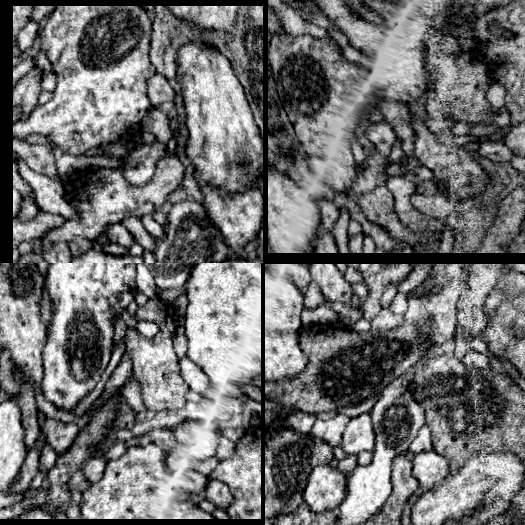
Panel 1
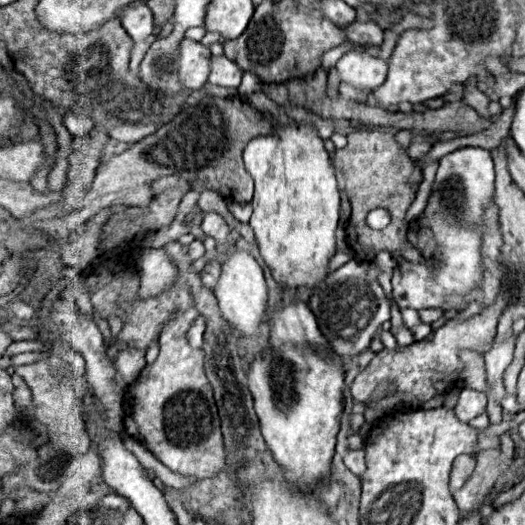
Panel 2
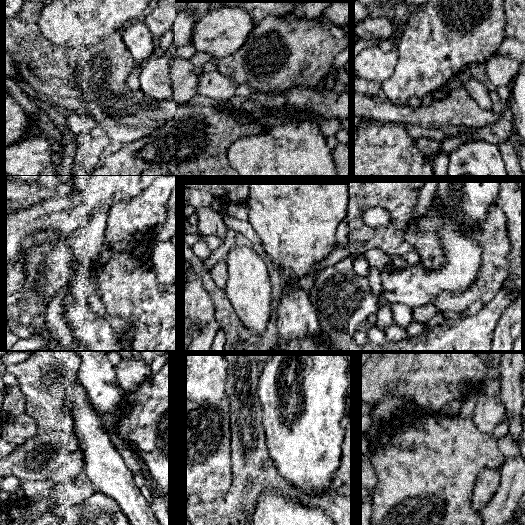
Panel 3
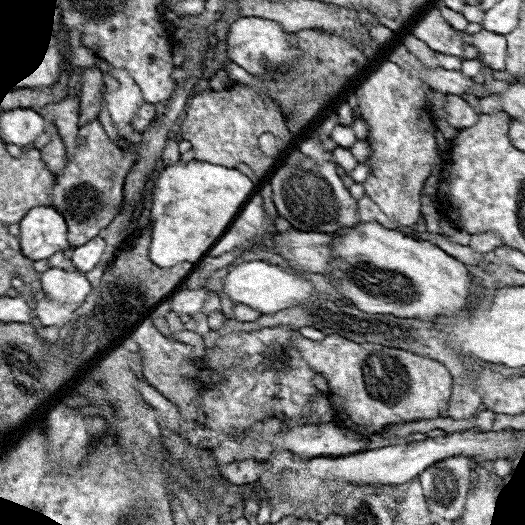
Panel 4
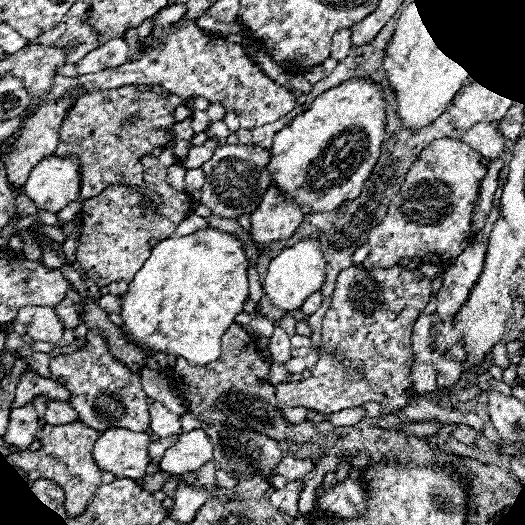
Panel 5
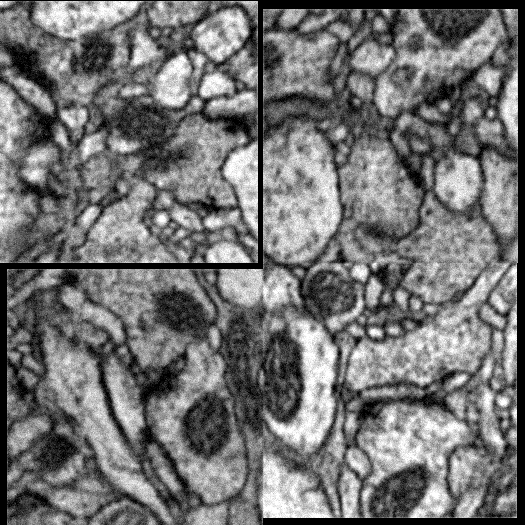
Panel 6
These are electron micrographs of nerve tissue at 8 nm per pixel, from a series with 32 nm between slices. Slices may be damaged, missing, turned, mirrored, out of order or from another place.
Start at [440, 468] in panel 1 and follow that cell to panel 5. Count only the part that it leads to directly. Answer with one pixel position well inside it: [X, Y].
[188, 497]

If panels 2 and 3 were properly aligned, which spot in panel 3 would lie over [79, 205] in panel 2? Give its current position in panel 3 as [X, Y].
[84, 198]

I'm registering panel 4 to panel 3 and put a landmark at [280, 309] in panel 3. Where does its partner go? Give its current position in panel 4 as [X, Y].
[303, 264]

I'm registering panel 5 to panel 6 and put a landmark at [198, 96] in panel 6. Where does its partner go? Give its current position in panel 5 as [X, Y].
[182, 426]

